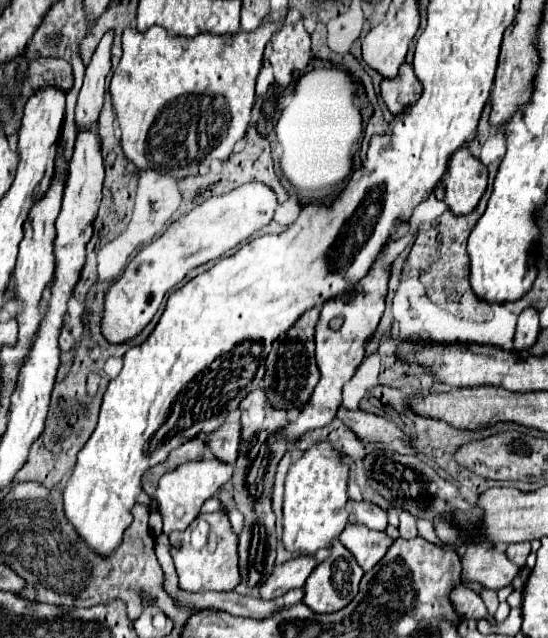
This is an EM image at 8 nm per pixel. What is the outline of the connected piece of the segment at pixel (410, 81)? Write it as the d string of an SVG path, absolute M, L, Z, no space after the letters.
M403 62L395 78L381 82L381 94L393 114L399 114L403 108L413 104L421 94L421 84L413 74L413 66L409 62Z

